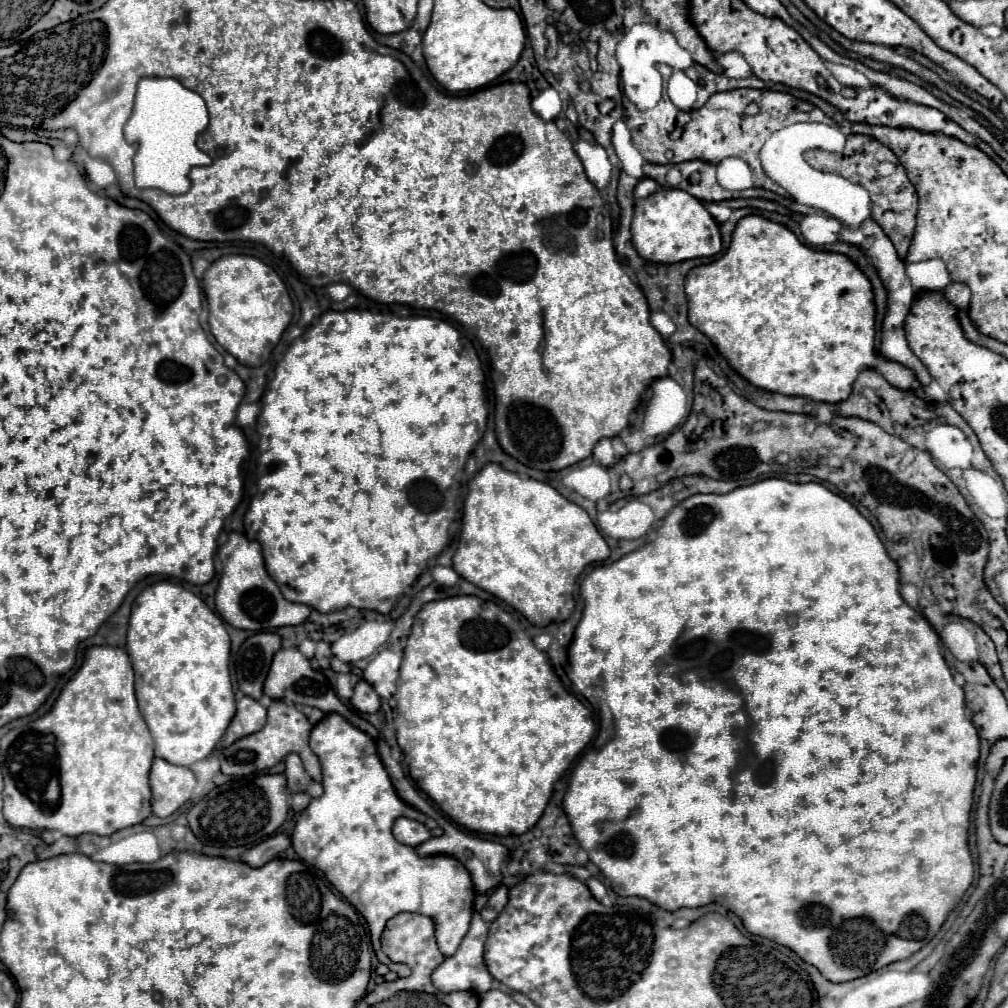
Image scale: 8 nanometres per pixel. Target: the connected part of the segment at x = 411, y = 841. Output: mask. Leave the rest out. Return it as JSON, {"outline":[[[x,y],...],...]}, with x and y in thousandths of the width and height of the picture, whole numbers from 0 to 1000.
{"outline":[[[395,812],[391,815],[389,825],[391,825],[395,835],[399,835],[403,839],[409,839],[409,841],[413,841],[415,837],[419,837],[421,833],[427,831],[425,821],[417,815],[413,815],[413,813],[407,813],[407,812]]]}

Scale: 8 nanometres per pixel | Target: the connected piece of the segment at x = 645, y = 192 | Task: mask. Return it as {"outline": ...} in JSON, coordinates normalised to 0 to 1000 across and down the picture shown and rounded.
{"outline":[[[637,177],[637,179],[631,183],[631,187],[629,187],[629,194],[631,194],[631,196],[641,196],[641,194],[645,194],[647,190],[651,190],[651,187],[653,187],[653,181],[651,181],[651,179],[647,179],[647,177]]]}

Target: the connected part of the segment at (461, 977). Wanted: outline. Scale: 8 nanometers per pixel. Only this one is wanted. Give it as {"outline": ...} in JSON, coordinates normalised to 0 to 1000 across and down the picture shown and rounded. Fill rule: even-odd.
{"outline":[[[470,905],[468,915],[466,915],[466,923],[460,929],[454,944],[446,950],[442,950],[431,964],[429,964],[429,976],[437,982],[437,984],[454,984],[454,982],[466,982],[466,984],[482,984],[488,980],[488,968],[482,962],[482,956],[478,952],[478,944],[480,944],[480,935],[482,935],[482,927],[484,927],[484,917],[478,913],[476,905]]]}

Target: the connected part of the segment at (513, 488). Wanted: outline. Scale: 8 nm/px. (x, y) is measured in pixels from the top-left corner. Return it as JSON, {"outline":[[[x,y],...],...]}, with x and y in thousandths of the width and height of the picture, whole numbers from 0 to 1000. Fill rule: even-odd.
{"outline":[[[482,460],[464,480],[458,512],[458,532],[448,554],[450,565],[470,581],[486,587],[488,591],[518,607],[526,619],[540,623],[548,617],[563,615],[569,605],[567,583],[571,573],[583,560],[597,558],[603,552],[605,544],[581,506],[562,496],[546,480],[530,474],[516,474],[514,470],[504,468],[494,460]]]}

